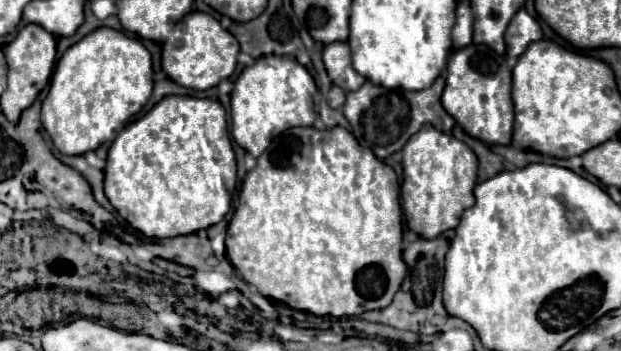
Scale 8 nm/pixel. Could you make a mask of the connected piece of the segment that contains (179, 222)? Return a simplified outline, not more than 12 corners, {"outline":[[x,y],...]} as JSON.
{"outline":[[165,96],[113,140],[105,194],[149,238],[223,220],[219,100]]}

